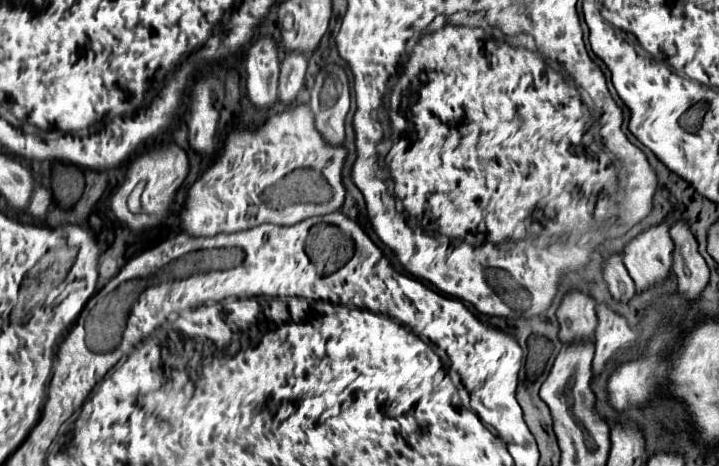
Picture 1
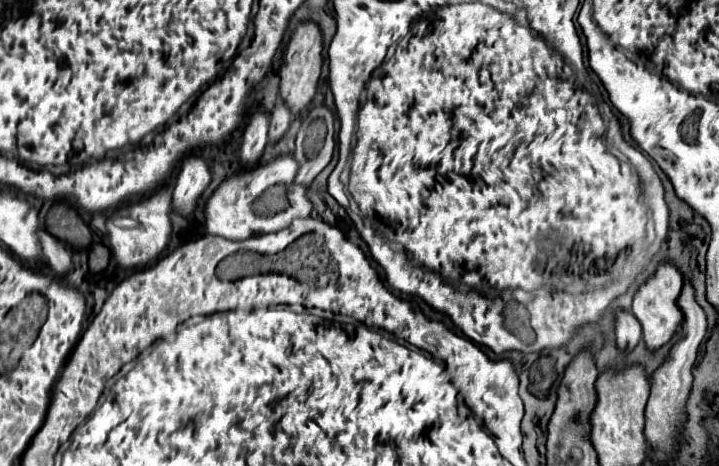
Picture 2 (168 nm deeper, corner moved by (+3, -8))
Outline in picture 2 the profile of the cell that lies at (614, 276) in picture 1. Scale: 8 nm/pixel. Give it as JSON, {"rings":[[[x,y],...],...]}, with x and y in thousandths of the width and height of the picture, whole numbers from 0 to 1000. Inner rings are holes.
{"rings":[[[857,663],[857,689],[854,693],[857,693],[860,745],[882,749],[893,723],[893,697],[887,693],[887,685],[871,663]]]}

